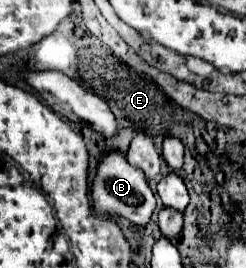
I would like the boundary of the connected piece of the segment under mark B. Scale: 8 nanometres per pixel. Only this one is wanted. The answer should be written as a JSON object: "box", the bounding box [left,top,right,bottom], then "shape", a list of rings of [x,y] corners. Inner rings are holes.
{"box":[91,150,155,226],"shape":[[[117,150],[109,152],[103,158],[103,162],[97,166],[97,176],[91,188],[91,198],[93,198],[93,206],[97,212],[111,212],[117,216],[125,216],[137,226],[145,226],[151,220],[151,214],[155,210],[155,196],[145,180],[145,174],[129,166],[127,160]]]}

